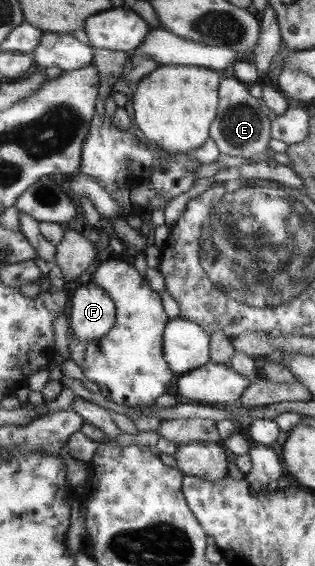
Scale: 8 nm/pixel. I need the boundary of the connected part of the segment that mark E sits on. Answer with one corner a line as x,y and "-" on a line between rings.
227,75
219,86
219,110
217,122
210,126
209,136
213,138
222,154
249,159
255,154
266,152
271,140
271,121
261,110
259,100
249,93
249,85
235,76

